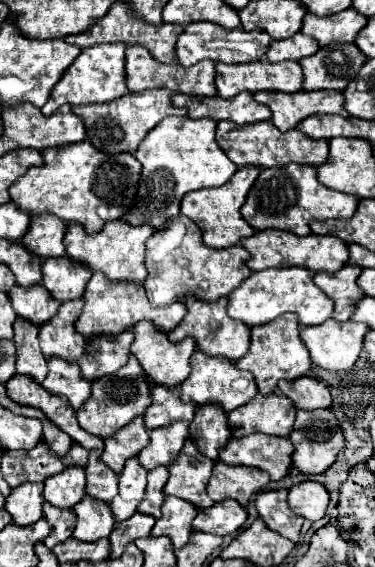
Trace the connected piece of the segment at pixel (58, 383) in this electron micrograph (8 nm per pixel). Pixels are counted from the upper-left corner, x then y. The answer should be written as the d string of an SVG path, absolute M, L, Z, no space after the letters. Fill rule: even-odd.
M49 360L49 374L43 382L43 388L49 394L63 396L69 400L69 404L79 410L81 404L91 394L91 382L81 378L77 364L61 364L61 360Z

